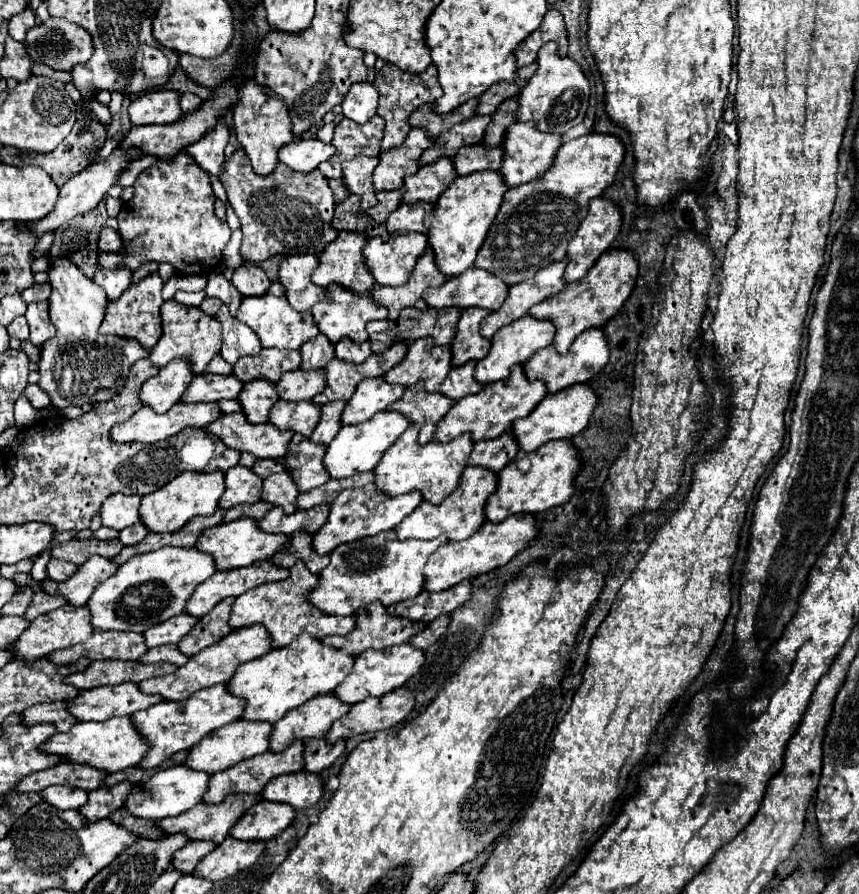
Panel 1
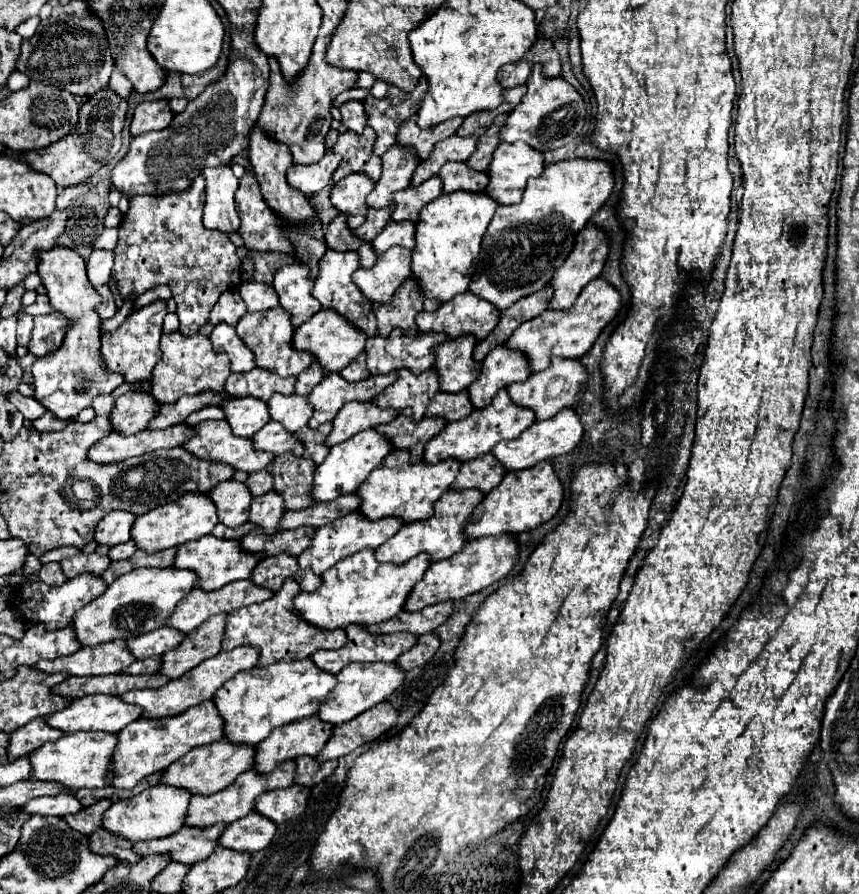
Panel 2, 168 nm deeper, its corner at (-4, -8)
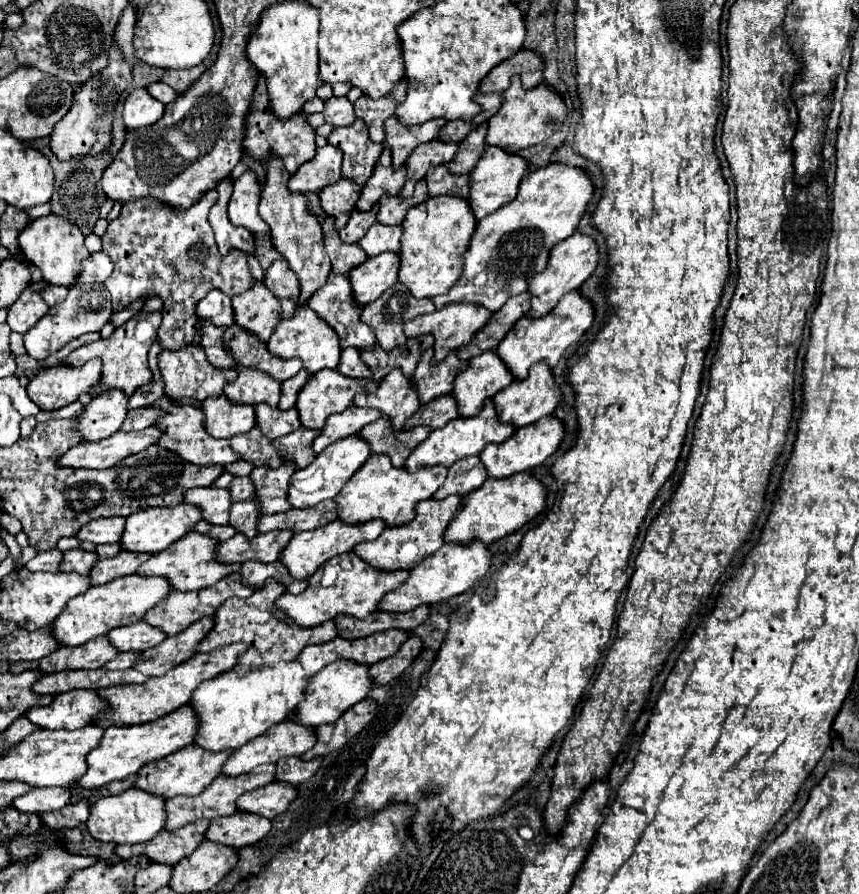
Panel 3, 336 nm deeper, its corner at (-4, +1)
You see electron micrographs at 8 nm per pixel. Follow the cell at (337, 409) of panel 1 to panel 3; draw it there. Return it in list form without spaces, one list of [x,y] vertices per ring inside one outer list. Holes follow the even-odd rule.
[[[300,427],[298,431],[292,431],[292,433],[276,439],[272,443],[280,449],[280,453],[282,453],[284,459],[294,461],[296,467],[302,469],[302,467],[310,465],[312,459],[316,457],[316,453],[312,451],[312,441],[316,439],[316,435],[318,435],[318,431]]]

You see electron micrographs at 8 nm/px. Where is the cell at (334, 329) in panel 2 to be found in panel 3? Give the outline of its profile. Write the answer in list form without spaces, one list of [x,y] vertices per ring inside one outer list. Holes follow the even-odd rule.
[[[306,305],[298,307],[292,319],[280,321],[272,337],[268,339],[268,349],[270,353],[284,359],[300,357],[304,363],[304,369],[312,375],[322,369],[336,369],[340,363],[340,353],[342,353],[340,337],[336,337],[336,333],[332,333],[332,327],[324,325],[324,321],[320,321],[320,317],[316,317],[316,313],[312,313],[312,309],[308,309]]]

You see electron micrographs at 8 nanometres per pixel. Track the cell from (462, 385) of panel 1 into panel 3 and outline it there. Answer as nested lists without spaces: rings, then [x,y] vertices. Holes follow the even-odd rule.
[[[444,395],[444,397],[436,397],[436,401],[430,401],[428,405],[422,405],[416,411],[418,423],[422,425],[430,425],[432,429],[444,427],[448,421],[458,417],[458,405],[454,395]]]

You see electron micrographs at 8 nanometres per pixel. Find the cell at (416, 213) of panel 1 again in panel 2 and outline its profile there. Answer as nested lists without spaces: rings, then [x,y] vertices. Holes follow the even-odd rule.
[[[388,222],[384,230],[372,240],[372,248],[376,254],[386,252],[392,246],[404,246],[410,248],[414,246],[414,224],[412,222]]]

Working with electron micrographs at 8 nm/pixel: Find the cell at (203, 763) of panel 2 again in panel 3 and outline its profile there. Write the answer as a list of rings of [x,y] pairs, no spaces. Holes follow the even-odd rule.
[[[192,743],[180,751],[164,757],[164,759],[160,759],[160,761],[144,765],[138,773],[136,787],[156,793],[156,795],[164,795],[168,799],[176,797],[176,795],[200,795],[200,791],[204,791],[222,773],[222,767],[230,755],[232,755],[232,751],[208,753],[208,749],[200,749],[200,745]]]

